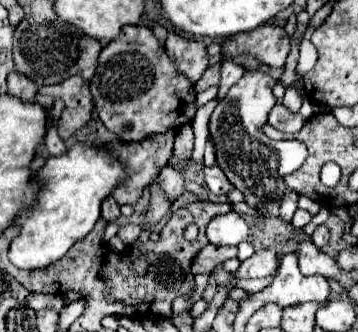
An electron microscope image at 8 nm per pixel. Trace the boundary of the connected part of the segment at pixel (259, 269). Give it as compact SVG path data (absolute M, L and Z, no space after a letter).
M262 248L240 264L236 276L238 278L266 278L266 276L272 276L276 268L278 268L276 252L270 248Z

